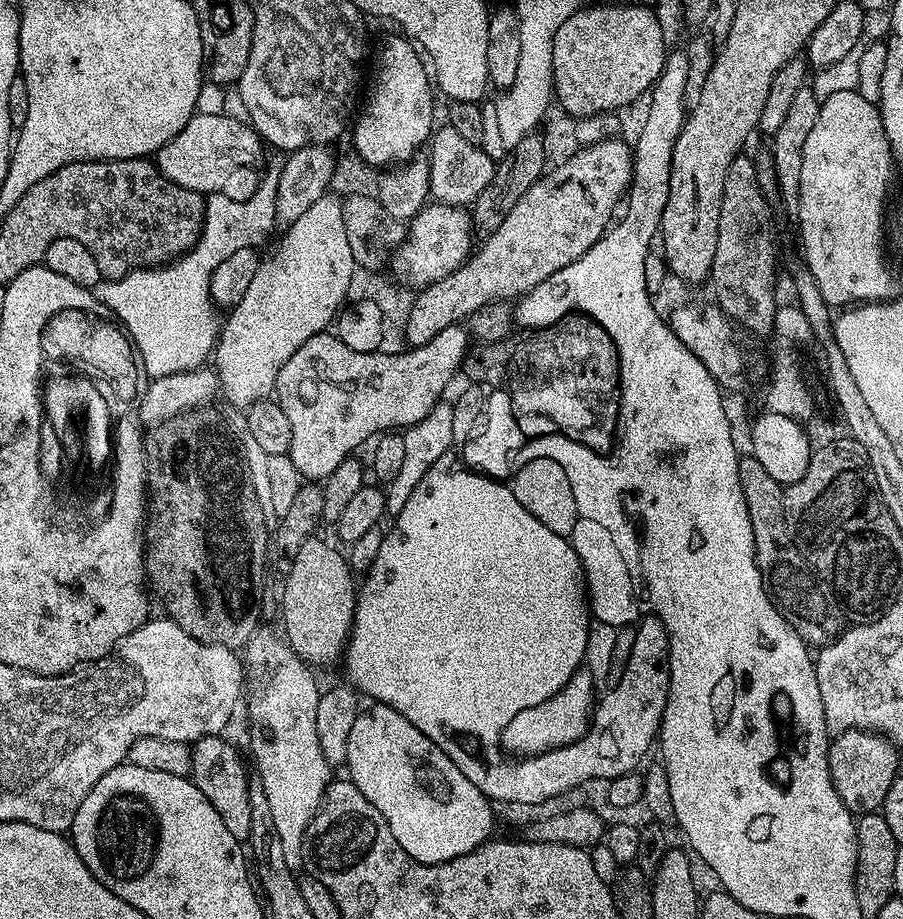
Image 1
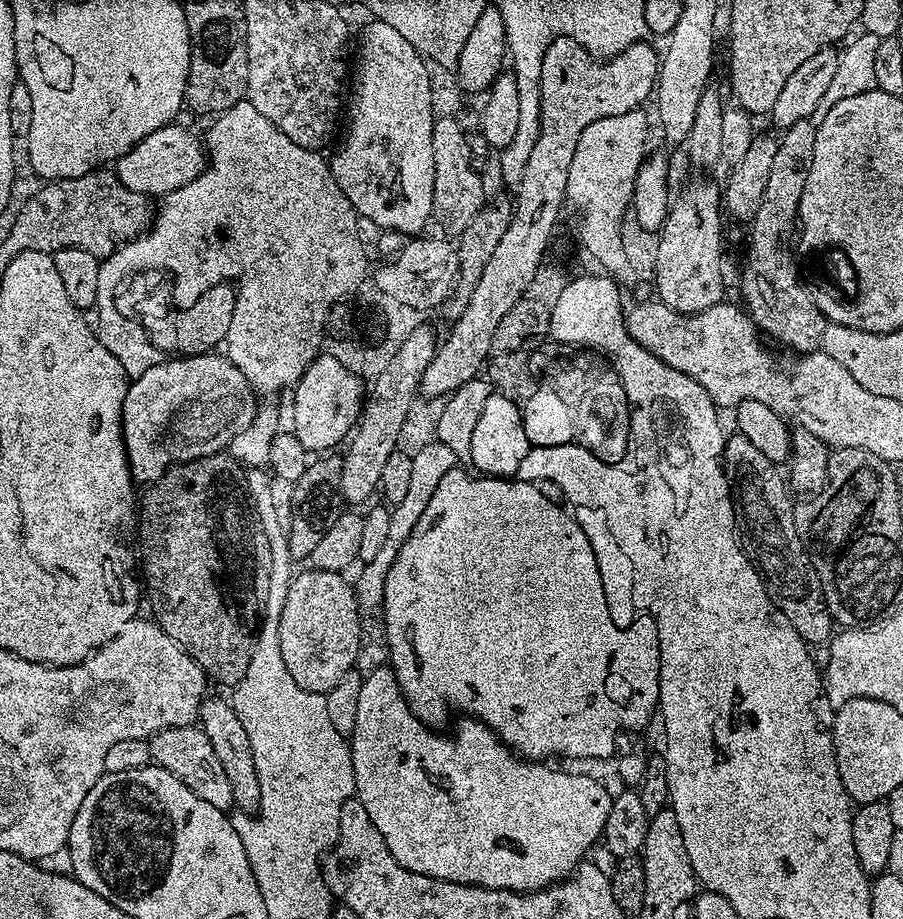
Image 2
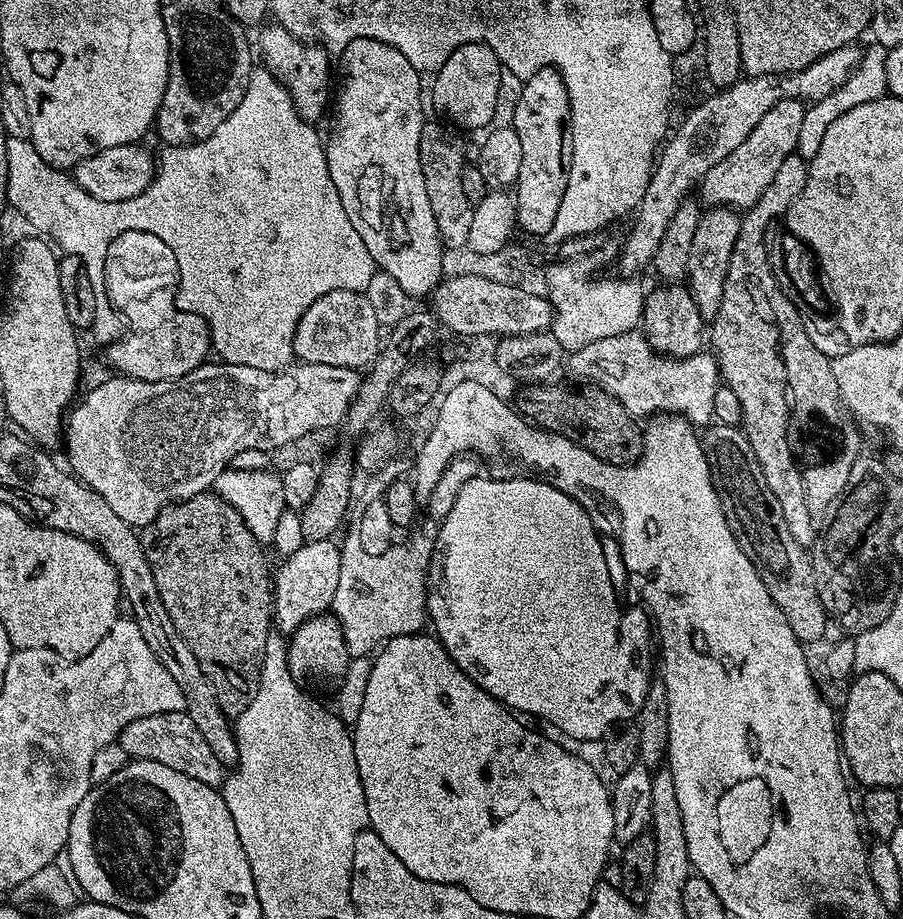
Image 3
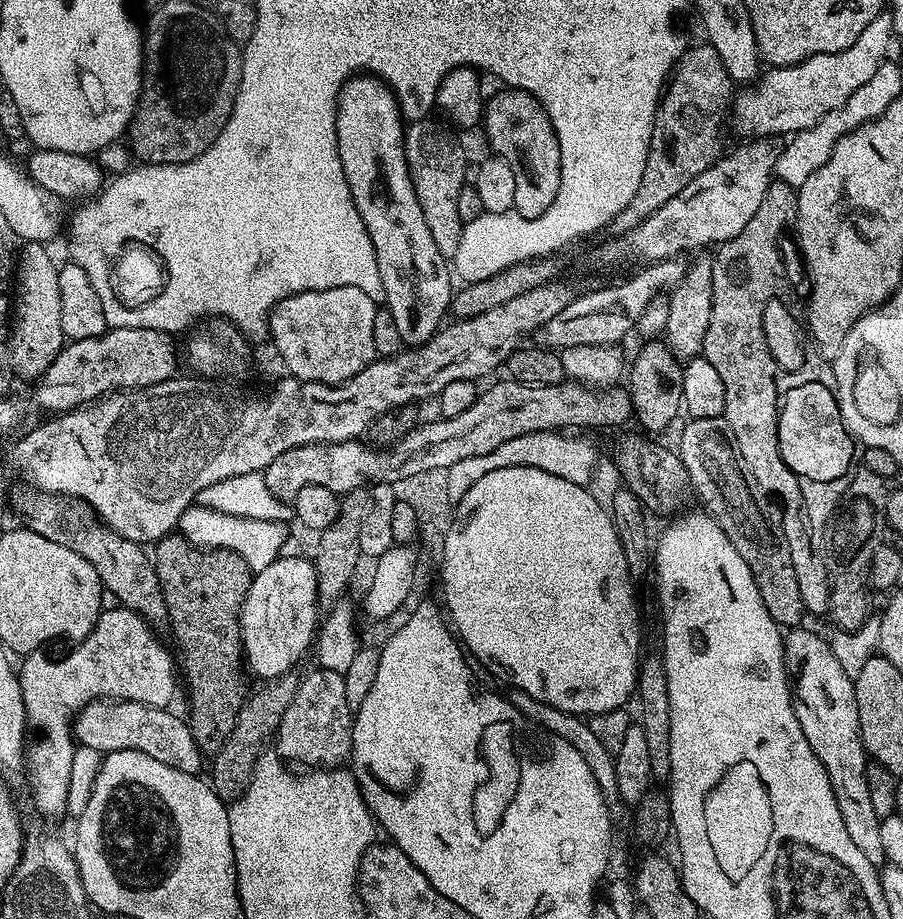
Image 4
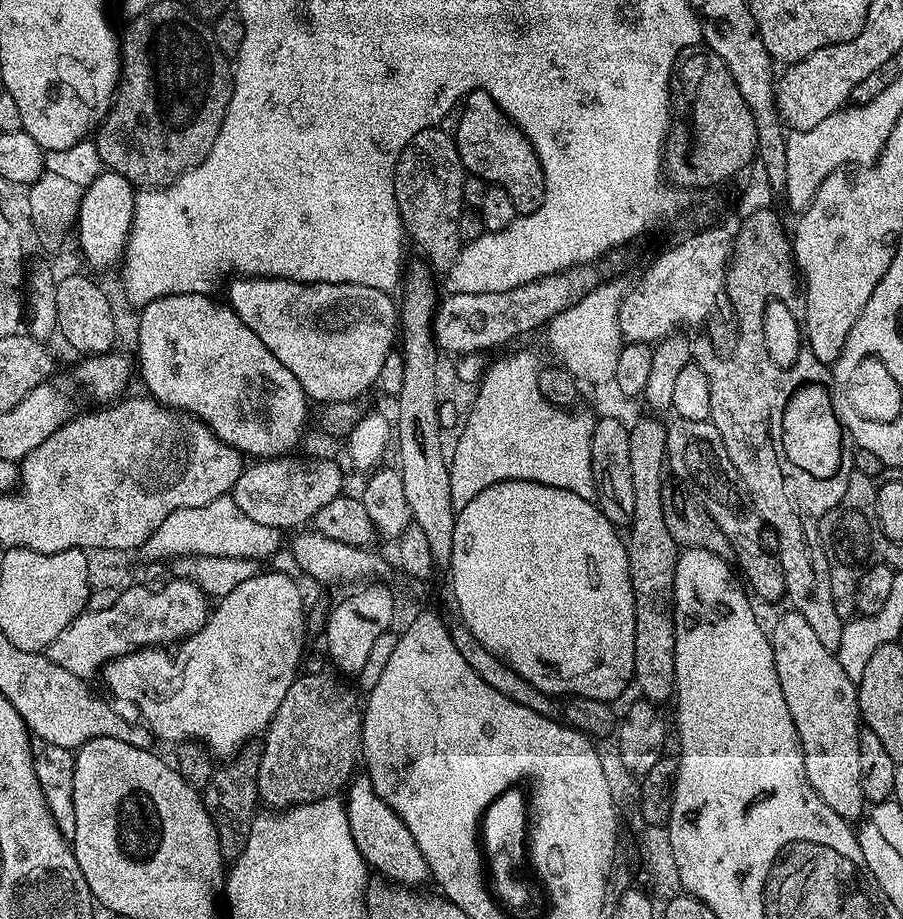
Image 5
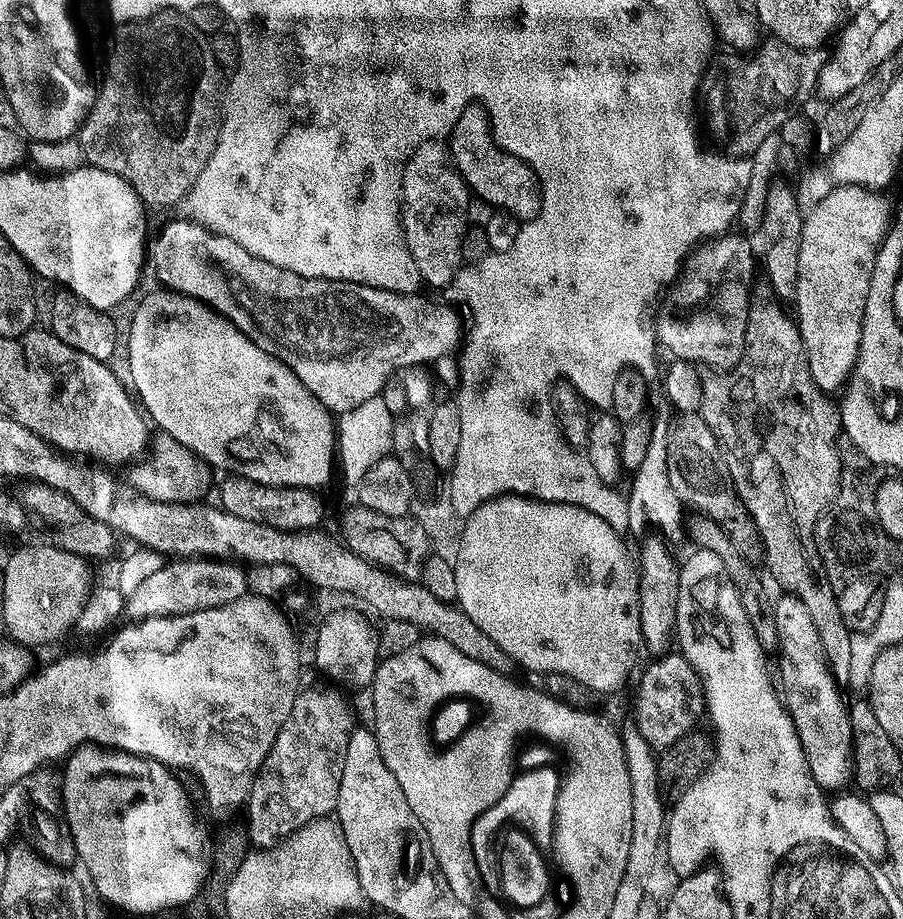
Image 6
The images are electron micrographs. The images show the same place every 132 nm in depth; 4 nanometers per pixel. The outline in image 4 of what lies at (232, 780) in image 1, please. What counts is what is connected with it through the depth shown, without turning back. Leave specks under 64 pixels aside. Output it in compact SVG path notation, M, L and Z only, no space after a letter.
M93 700L74 716L74 735L80 744L90 746L101 754L118 750L142 750L157 762L166 762L174 770L201 771L206 756L201 752L192 727L183 715L175 716L168 708L151 708L133 700Z

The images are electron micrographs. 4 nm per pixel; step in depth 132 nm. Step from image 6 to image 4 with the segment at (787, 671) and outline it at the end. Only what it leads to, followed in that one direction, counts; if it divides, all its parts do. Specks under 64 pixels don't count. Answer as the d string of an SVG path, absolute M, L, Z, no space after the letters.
M797 626L784 636L784 665L788 671L798 726L802 726L806 742L810 742L814 754L818 754L818 762L822 762L826 770L826 778L830 778L834 798L838 798L842 822L850 838L854 838L854 846L862 850L862 855L872 864L883 865L886 857L882 850L882 818L874 814L870 786L866 786L870 757L864 751L860 733L858 698L853 677L848 676L838 663L838 658L834 658L831 643L825 637L823 640L818 633L811 632L808 626Z

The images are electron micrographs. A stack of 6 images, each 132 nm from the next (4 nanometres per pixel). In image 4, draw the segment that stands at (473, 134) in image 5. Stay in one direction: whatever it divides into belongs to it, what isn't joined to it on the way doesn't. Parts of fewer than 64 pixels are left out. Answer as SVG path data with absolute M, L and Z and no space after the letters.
M505 87L487 97L483 105L482 129L491 151L514 170L514 210L522 218L538 218L550 210L550 202L558 198L562 178L558 138L546 110L528 92Z

